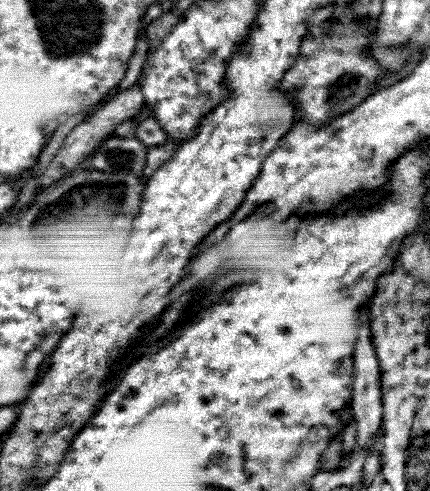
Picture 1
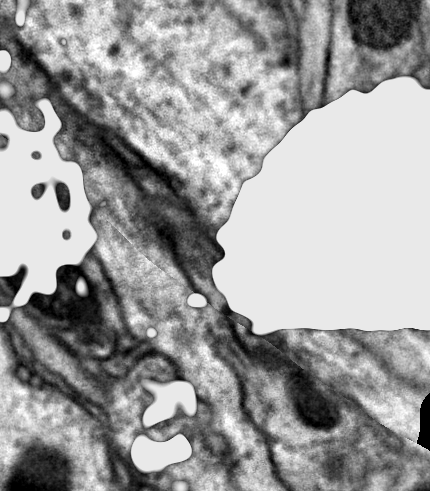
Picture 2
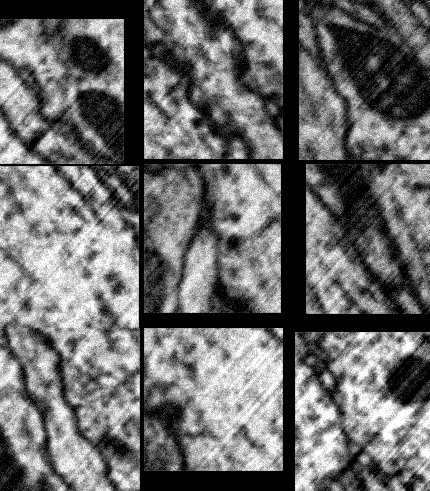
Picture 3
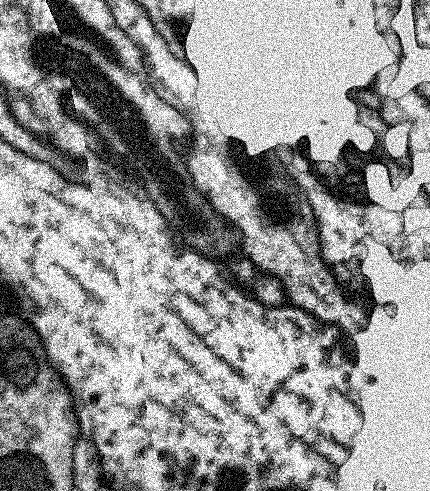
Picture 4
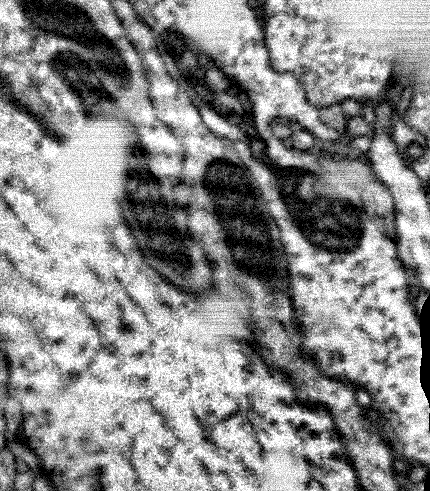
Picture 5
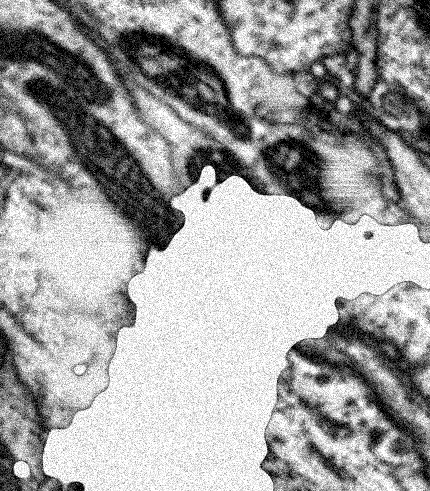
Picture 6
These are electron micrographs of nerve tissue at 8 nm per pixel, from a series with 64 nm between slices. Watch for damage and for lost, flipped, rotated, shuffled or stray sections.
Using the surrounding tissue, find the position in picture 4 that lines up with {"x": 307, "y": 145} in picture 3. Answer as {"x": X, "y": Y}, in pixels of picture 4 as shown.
{"x": 279, "y": 249}

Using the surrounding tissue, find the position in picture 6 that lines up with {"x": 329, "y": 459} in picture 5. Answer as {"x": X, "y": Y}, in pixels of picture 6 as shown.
{"x": 372, "y": 422}

